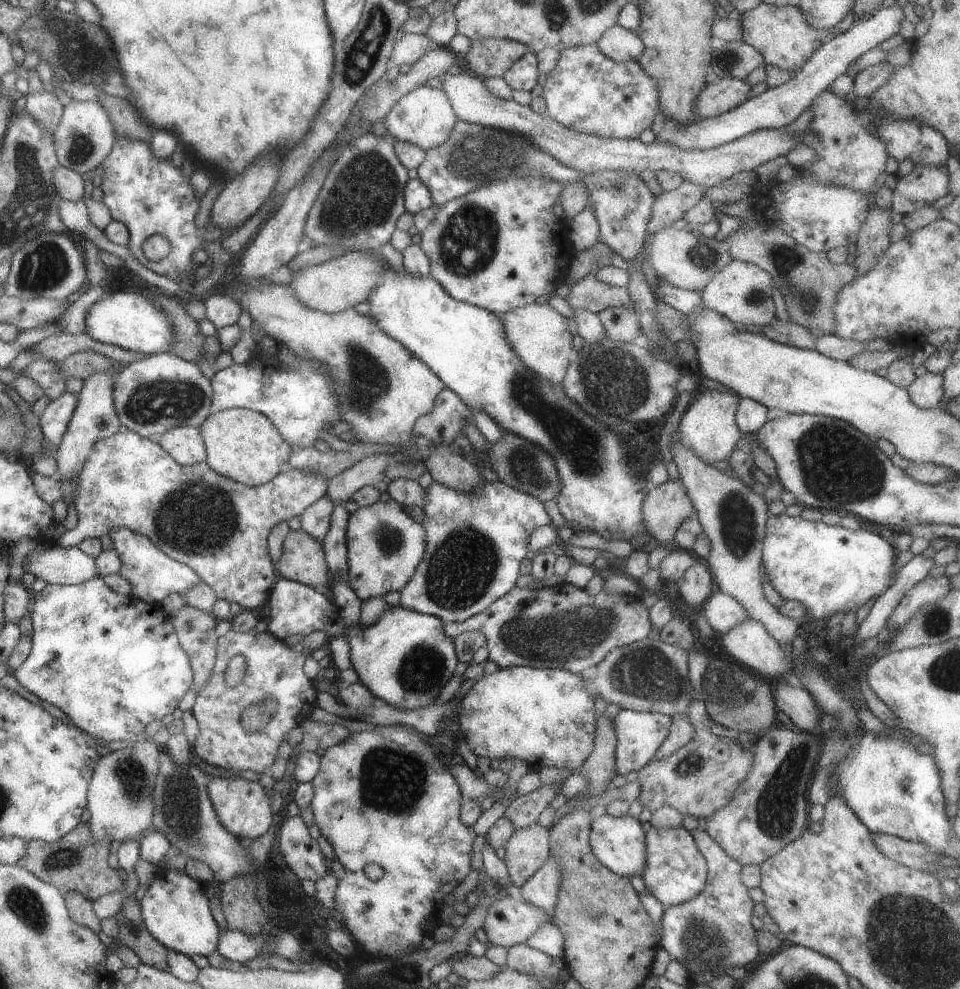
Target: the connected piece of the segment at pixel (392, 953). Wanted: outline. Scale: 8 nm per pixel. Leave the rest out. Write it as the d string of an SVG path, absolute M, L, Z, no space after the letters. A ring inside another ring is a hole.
M375 725L373 730L359 730L359 732L351 733L346 739L343 739L335 746L324 746L323 755L320 756L317 774L311 778L312 797L308 807L313 815L313 823L318 828L320 834L329 842L329 846L333 848L336 859L343 867L345 874L339 880L334 890L334 908L335 912L339 912L342 922L342 928L346 930L356 942L357 946L372 957L397 957L397 953L413 952L419 948L420 940L427 933L424 930L424 922L426 918L435 914L437 910L443 906L445 897L455 888L465 875L470 871L469 856L471 844L475 835L463 826L458 819L460 809L460 790L453 778L450 764L445 765L440 761L441 754L445 753L452 759L457 761L455 750L447 751L436 747L435 744L427 744L423 742L415 732L406 725ZM365 864L377 864L383 869L383 876L379 880L371 881L363 874L363 866Z

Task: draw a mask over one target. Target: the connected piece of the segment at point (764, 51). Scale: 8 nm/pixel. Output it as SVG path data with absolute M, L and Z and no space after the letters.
M761 1L752 9L744 9L739 12L739 20L742 28L741 41L753 46L764 58L764 64L791 71L795 74L805 64L805 61L822 45L831 40L835 35L845 32L854 22L854 14L847 14L836 25L828 29L816 29L810 27L803 14L797 7L791 5L770 5Z

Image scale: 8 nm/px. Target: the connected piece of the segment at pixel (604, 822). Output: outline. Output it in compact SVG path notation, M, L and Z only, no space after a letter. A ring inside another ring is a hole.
M607 813L594 815L588 831L588 845L597 862L616 875L627 877L631 874L642 875L645 864L644 834L641 823L626 814L610 817Z

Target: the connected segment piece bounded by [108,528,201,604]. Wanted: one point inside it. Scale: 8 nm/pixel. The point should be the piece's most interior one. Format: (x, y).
(152, 575)

